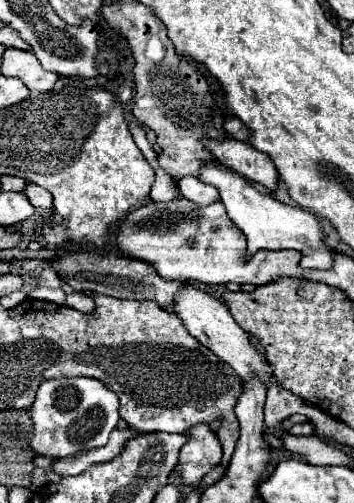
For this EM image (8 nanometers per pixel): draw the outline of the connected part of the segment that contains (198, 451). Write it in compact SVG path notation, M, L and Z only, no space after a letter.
M207 424L203 426L193 426L189 432L189 442L181 448L181 454L179 454L179 462L175 466L175 470L181 474L181 482L185 486L199 486L199 482L203 480L205 474L209 474L211 470L215 470L221 462L221 444L219 444L219 438L215 432L211 432L211 428Z

